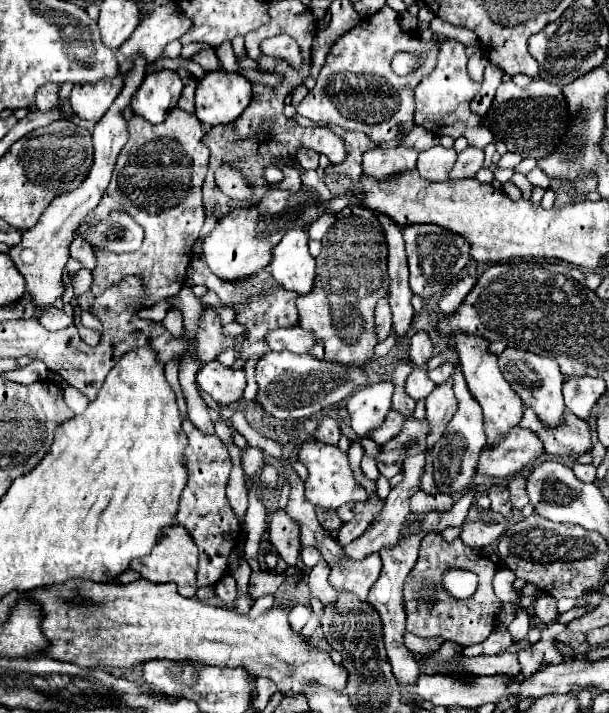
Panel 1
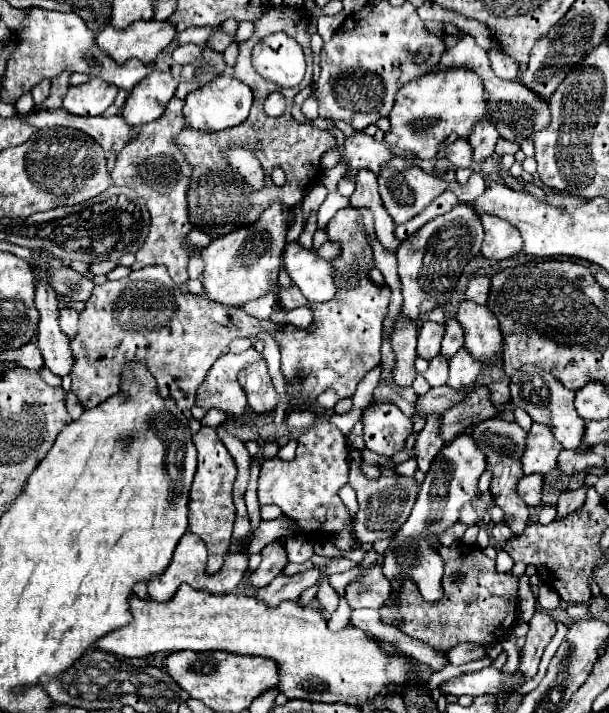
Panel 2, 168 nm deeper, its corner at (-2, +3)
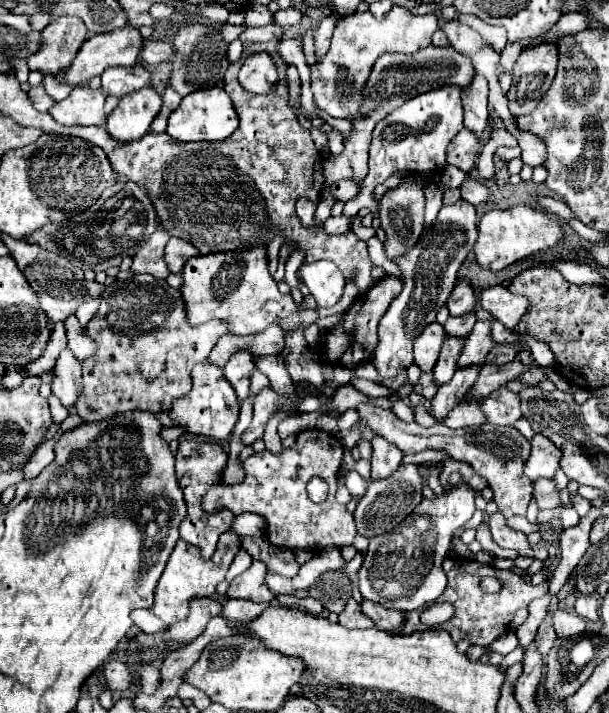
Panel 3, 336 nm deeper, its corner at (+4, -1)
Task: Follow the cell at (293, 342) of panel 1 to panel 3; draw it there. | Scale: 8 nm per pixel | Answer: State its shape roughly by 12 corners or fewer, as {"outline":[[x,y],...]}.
{"outline":[[150,275],[106,287],[76,413],[166,413],[228,333]]}

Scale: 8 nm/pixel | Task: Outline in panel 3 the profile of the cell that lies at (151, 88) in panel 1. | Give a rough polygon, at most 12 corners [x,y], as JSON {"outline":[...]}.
{"outline":[[140,89],[108,115],[114,141],[142,139],[162,97]]}

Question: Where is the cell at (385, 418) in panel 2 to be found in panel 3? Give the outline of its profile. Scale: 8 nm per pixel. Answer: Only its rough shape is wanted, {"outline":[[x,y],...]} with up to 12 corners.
{"outline":[[378,435],[372,439],[370,481],[388,479],[402,451]]}

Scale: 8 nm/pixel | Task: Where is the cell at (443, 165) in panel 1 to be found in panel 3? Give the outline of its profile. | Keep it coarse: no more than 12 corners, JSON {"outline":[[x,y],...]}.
{"outline":[[464,127],[448,145],[448,163],[470,173],[480,139]]}

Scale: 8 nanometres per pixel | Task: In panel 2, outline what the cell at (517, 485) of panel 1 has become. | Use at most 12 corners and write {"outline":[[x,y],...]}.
{"outline":[[524,475],[516,491],[526,505],[538,505],[542,475]]}

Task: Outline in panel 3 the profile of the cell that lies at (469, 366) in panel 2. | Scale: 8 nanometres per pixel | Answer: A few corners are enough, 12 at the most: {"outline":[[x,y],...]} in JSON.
{"outline":[[476,321],[458,359],[482,363],[494,341],[490,321]]}

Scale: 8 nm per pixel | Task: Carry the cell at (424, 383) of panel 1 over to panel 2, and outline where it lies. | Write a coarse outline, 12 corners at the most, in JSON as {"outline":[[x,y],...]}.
{"outline":[[434,357],[422,375],[430,387],[448,379],[448,359]]}

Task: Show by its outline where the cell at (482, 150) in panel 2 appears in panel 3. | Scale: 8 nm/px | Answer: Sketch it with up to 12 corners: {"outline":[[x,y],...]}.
{"outline":[[474,75],[462,89],[464,127],[478,137],[488,125],[488,83]]}

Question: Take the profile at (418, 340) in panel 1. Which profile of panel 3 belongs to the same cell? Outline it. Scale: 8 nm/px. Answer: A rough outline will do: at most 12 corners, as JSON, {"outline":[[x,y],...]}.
{"outline":[[430,323],[414,341],[414,363],[432,371],[446,339],[440,323]]}

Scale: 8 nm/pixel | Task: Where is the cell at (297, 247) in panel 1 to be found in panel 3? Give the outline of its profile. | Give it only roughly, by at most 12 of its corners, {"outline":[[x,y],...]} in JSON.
{"outline":[[316,261],[298,273],[318,307],[334,307],[344,275],[334,263]]}

